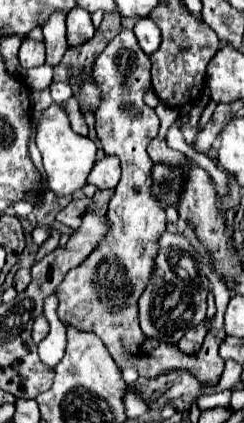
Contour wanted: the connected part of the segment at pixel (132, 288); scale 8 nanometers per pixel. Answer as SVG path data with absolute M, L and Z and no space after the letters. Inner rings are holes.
M122 29L106 45L96 57L92 79L102 89L102 103L96 111L96 133L104 153L120 159L122 179L108 205L110 235L84 263L70 269L64 281L56 287L60 299L58 319L66 327L96 333L120 369L134 367L140 377L156 377L162 371L186 369L200 383L216 385L224 369L224 359L218 355L218 347L226 337L224 329L216 331L216 337L204 339L204 353L188 357L176 343L146 337L138 325L138 299L148 287L156 265L158 239L166 231L166 213L150 195L152 159L146 153L146 147L158 135L160 121L154 109L142 99L144 91L150 87L150 59L138 47L134 31Z

